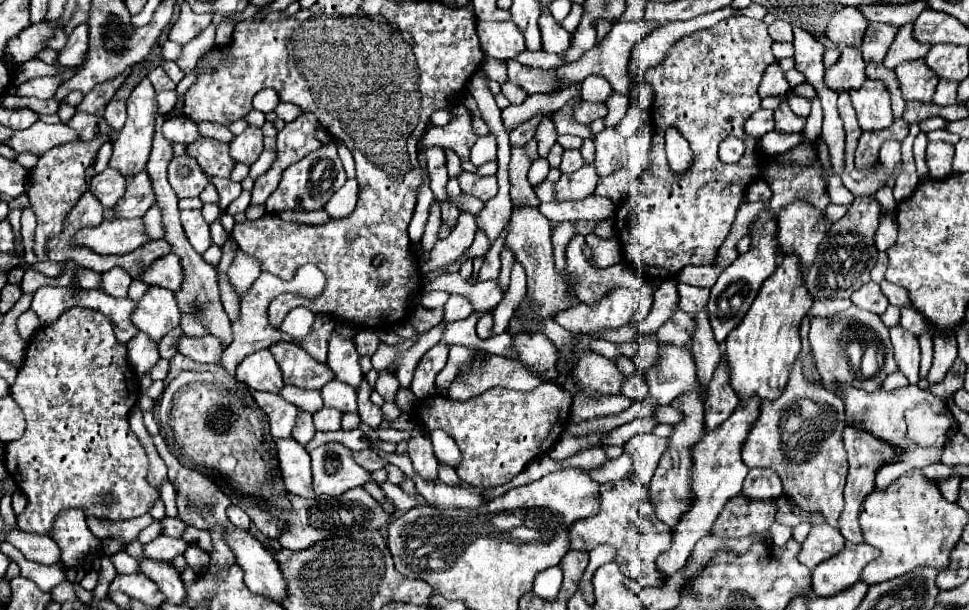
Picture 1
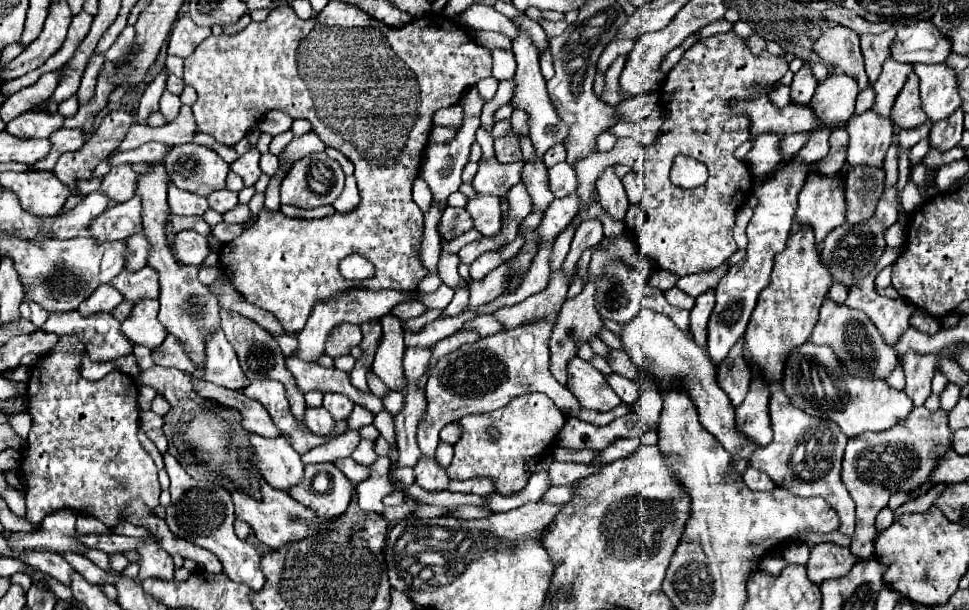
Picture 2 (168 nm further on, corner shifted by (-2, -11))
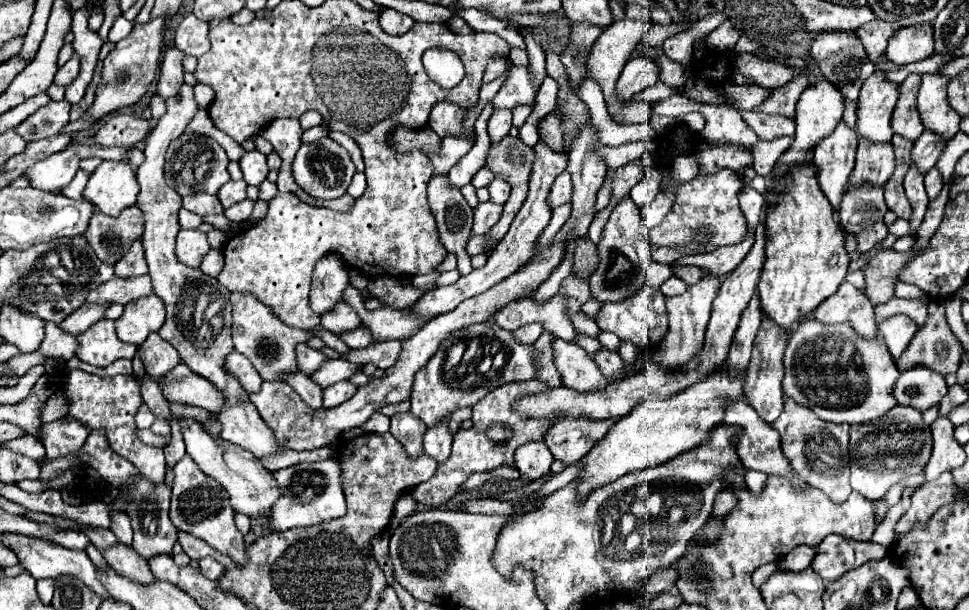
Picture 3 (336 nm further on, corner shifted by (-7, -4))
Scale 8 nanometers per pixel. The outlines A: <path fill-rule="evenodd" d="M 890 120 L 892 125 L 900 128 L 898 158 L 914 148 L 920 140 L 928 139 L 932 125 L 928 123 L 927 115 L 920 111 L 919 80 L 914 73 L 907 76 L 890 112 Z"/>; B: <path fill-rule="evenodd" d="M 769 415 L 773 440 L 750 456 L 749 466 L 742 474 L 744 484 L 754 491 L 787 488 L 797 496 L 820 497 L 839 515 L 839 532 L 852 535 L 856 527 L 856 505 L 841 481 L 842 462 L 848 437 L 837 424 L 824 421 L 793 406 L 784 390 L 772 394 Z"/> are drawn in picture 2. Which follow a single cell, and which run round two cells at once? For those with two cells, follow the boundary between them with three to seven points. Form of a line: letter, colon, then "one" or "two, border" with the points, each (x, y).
A: two, border (927, 123), (922, 123), (906, 130), (900, 129)
B: two, border (749, 465), (762, 471), (776, 486)

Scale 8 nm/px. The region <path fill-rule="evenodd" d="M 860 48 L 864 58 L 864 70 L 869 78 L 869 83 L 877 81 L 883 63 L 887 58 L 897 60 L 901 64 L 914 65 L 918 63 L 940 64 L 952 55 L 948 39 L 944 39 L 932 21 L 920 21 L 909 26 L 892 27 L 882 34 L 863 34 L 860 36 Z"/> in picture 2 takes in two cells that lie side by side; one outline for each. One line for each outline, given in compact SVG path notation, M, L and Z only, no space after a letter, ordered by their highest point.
M920 21L896 27L890 57L901 64L940 64L952 55L948 39L944 39L932 21Z
M896 27L887 29L882 34L863 34L860 36L860 48L864 58L864 70L869 83L877 81L883 63L890 57L890 47L896 35Z

